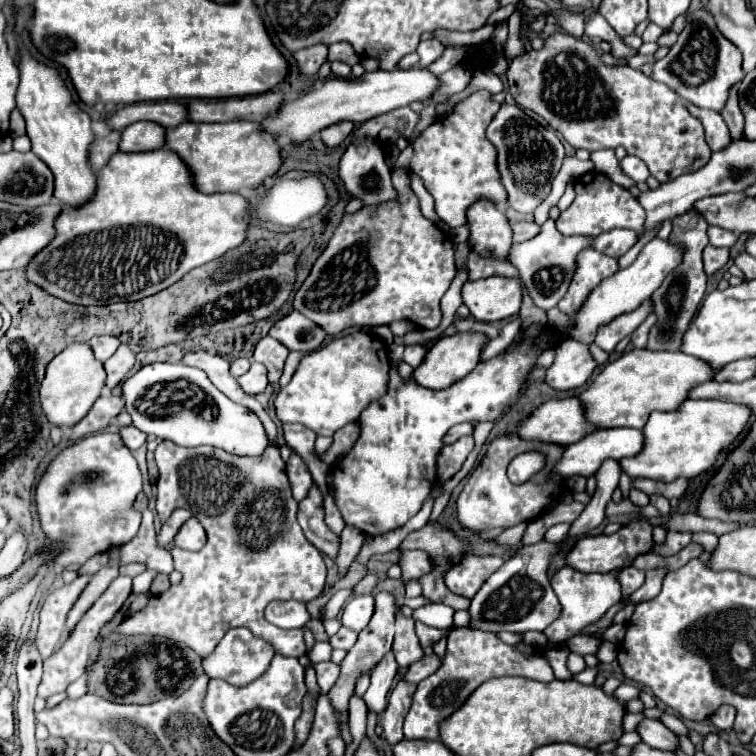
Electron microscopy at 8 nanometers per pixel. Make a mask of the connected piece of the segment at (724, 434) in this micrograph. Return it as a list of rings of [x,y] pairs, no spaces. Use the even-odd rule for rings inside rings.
[[[685,400],[675,412],[653,412],[643,428],[643,452],[621,460],[621,468],[631,478],[653,478],[661,482],[695,478],[701,472],[713,468],[719,454],[741,436],[749,424],[749,416],[751,408],[725,400]]]

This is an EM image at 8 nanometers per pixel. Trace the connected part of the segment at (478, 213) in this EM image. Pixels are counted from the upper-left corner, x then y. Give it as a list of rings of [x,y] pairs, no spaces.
[[[477,200],[469,206],[467,226],[471,230],[469,246],[481,256],[507,258],[511,248],[511,224],[491,200]]]

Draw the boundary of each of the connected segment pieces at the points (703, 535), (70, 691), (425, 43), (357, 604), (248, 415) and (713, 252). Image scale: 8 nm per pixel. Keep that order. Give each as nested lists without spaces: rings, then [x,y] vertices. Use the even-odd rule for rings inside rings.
[[[697,532],[693,534],[693,540],[695,542],[701,542],[703,552],[711,552],[717,546],[717,536],[709,532]]]
[[[84,674],[81,678],[70,684],[66,690],[69,698],[79,698],[87,693],[87,678]]]
[[[421,40],[416,50],[421,58],[421,66],[427,68],[433,60],[437,60],[443,54],[443,50],[445,50],[445,46],[439,40]]]
[[[367,594],[367,596],[355,596],[355,598],[351,598],[345,604],[341,624],[347,626],[347,628],[353,628],[357,632],[361,632],[369,624],[373,612],[375,612],[375,600],[373,600],[371,594]]]
[[[155,362],[143,366],[137,374],[121,384],[125,410],[145,434],[153,434],[161,440],[169,440],[177,446],[215,446],[237,456],[261,456],[269,446],[269,438],[261,420],[241,404],[229,400],[219,392],[207,374],[199,368],[185,364]],[[209,416],[209,420],[205,418]]]
[[[707,246],[703,250],[703,262],[705,262],[705,272],[707,276],[715,274],[717,270],[721,270],[729,260],[729,248],[715,248],[715,246]]]

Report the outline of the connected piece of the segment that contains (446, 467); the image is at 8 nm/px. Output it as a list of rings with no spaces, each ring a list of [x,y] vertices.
[[[463,436],[459,438],[455,444],[449,444],[441,450],[439,458],[437,458],[437,476],[441,482],[447,482],[449,478],[453,478],[463,462],[467,460],[467,456],[471,454],[471,450],[475,448],[475,440],[473,436]]]

